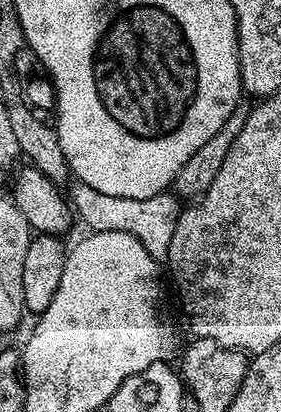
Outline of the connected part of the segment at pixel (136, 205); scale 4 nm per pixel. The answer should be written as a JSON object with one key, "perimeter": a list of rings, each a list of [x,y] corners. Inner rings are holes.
{"perimeter":[[[73,181],[70,205],[75,217],[80,218],[92,232],[126,232],[134,236],[157,260],[167,259],[170,240],[174,240],[174,228],[178,217],[178,199],[175,193],[155,194],[146,200],[130,200],[126,196],[106,196],[106,192],[97,192],[90,184]]]}

